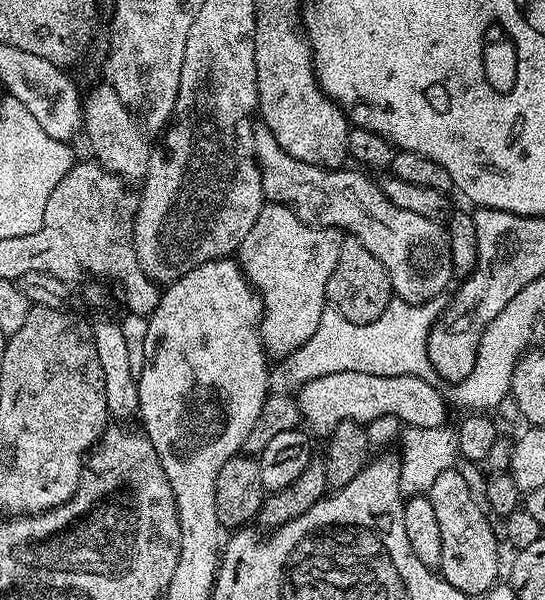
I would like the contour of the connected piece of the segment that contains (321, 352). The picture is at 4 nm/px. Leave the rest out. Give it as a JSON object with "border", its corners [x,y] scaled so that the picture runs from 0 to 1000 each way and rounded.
{"border":[[[723,498],[679,538],[642,538],[642,532],[607,512],[596,513],[576,558],[532,592],[512,597],[492,623],[492,653],[541,657],[552,642],[613,618],[672,618],[679,625],[760,625],[791,630],[796,617],[785,603],[787,510]]]}

